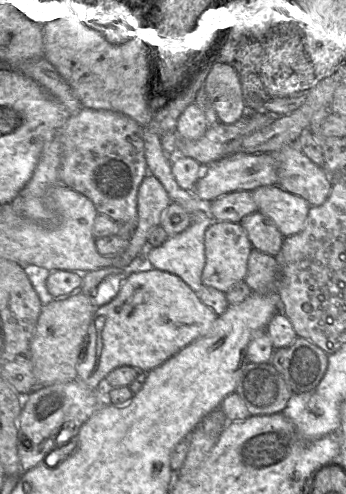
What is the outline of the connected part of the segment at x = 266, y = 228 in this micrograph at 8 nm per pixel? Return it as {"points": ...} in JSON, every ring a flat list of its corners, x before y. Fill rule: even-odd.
{"points":[[256,211,245,216,240,224,254,249,276,257,282,248,284,236,271,218]]}

